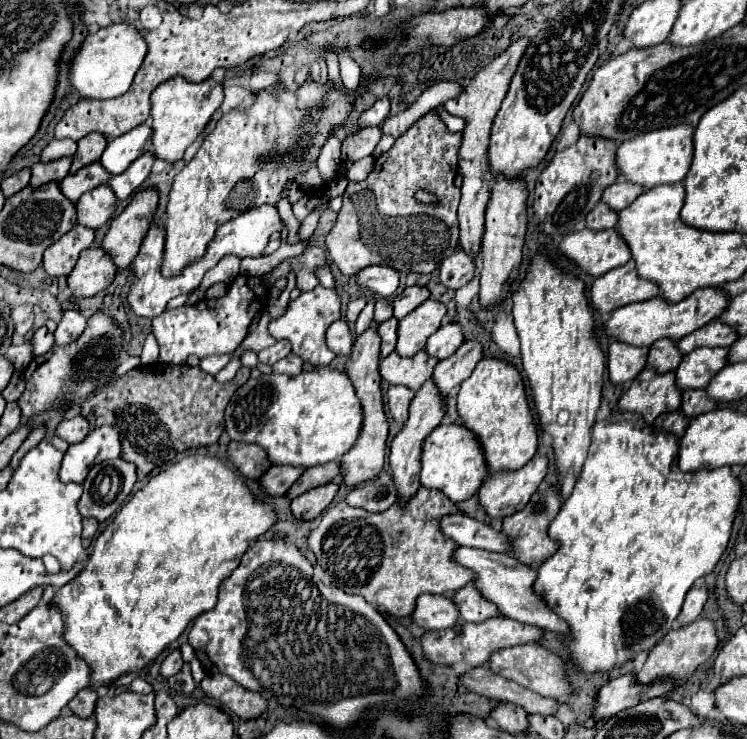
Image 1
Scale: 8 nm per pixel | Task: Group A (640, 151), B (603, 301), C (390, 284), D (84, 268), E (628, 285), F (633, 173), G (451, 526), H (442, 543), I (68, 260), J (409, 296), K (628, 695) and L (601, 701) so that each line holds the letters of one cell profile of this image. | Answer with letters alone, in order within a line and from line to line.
A F
B E
C
D
G
H
I
J
K L

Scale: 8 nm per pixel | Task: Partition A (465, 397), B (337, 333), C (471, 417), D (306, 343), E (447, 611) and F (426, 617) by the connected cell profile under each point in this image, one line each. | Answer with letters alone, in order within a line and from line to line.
A C
B
D
E F

